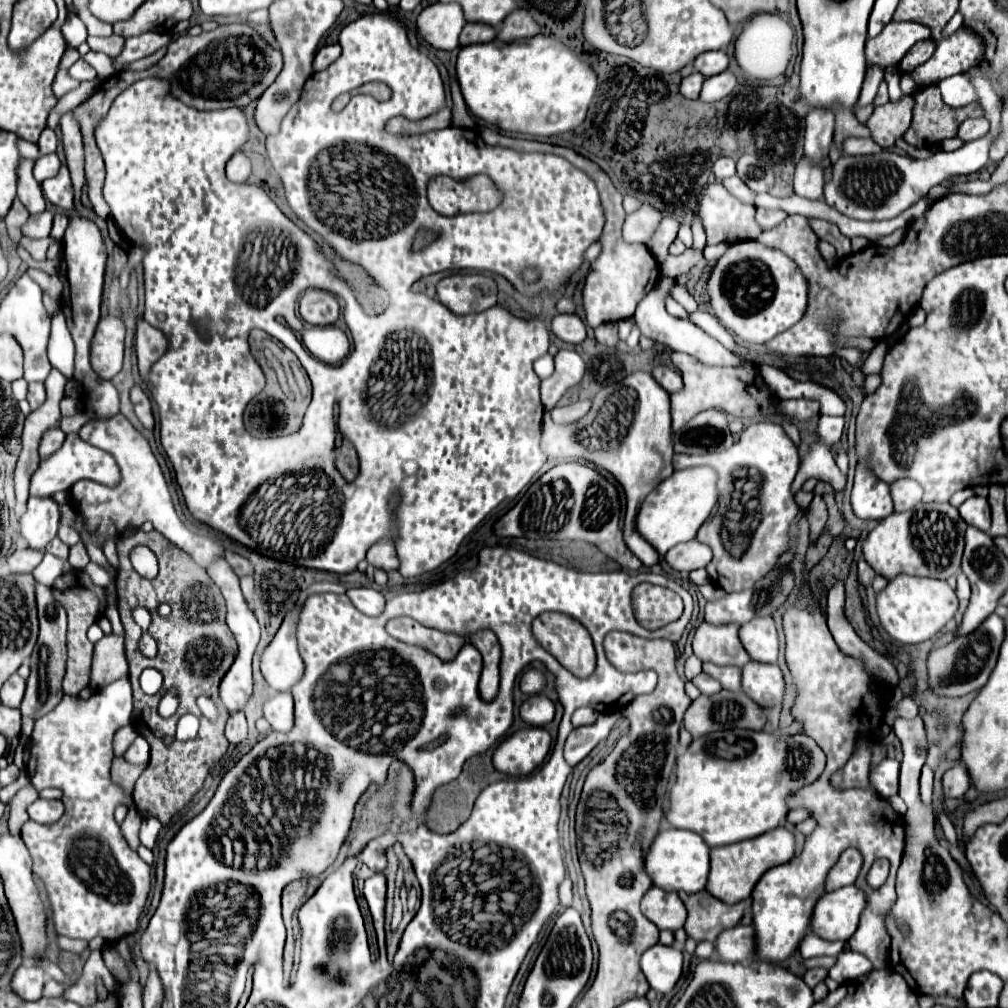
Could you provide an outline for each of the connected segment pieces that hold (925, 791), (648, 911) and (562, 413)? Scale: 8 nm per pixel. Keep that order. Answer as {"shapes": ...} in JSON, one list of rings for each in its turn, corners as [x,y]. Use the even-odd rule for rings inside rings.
{"shapes":[[[[925,765],[921,771],[921,781],[919,781],[919,795],[925,805],[931,805],[931,793],[933,793],[933,771]]],[[[651,887],[641,901],[643,915],[653,921],[659,929],[677,931],[683,927],[687,919],[687,911],[683,901],[675,891],[663,891],[659,887]]],[[[577,401],[577,403],[571,403],[567,407],[551,409],[551,417],[555,423],[569,425],[569,423],[579,421],[579,417],[585,417],[589,413],[589,409],[591,409],[591,401]]]]}

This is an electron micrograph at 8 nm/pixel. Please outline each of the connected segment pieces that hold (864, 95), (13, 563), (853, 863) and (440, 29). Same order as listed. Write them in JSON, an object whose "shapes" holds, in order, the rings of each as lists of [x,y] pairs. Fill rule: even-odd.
{"shapes":[[[[871,65],[867,69],[865,83],[863,83],[863,89],[861,89],[861,95],[859,95],[857,105],[869,105],[869,103],[873,103],[881,81],[883,81],[883,67],[881,65]]],[[[19,547],[13,555],[7,557],[11,573],[31,573],[43,559],[43,551],[31,547]]],[[[845,849],[837,861],[837,865],[831,869],[827,883],[825,883],[825,891],[835,891],[841,889],[845,885],[855,883],[859,869],[863,865],[863,857],[857,849]]],[[[433,3],[417,17],[417,31],[437,49],[459,49],[459,33],[465,25],[459,3]]]]}

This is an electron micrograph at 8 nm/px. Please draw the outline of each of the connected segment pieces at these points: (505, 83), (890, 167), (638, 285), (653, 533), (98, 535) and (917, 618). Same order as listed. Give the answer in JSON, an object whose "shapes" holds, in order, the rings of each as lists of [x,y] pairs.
{"shapes":[[[[535,35],[523,41],[465,45],[457,57],[457,79],[467,107],[487,123],[527,135],[559,135],[579,127],[599,87],[597,73],[561,41]]],[[[973,67],[971,71],[967,71],[967,75],[971,77],[977,97],[981,105],[985,107],[987,119],[991,123],[991,131],[987,137],[969,141],[965,147],[951,153],[941,151],[931,159],[911,159],[911,157],[897,155],[893,151],[883,151],[879,155],[861,155],[861,157],[843,155],[833,167],[833,179],[825,183],[827,205],[851,219],[861,219],[861,221],[893,219],[901,215],[907,207],[911,207],[911,203],[925,197],[929,189],[939,185],[943,179],[949,179],[951,175],[971,175],[971,173],[981,171],[989,161],[989,145],[993,137],[999,133],[999,117],[1001,117],[999,97],[991,81],[979,67]]],[[[489,127],[481,129],[481,137],[491,143],[491,145],[503,145],[503,147],[511,147],[517,151],[543,151],[543,153],[557,153],[561,157],[565,157],[567,161],[571,161],[575,167],[587,171],[589,177],[595,179],[599,195],[601,195],[601,203],[605,209],[605,229],[601,235],[603,241],[603,251],[597,257],[597,261],[593,261],[591,271],[585,279],[585,287],[583,287],[583,307],[585,307],[585,321],[589,327],[599,327],[605,321],[621,321],[621,319],[629,319],[635,313],[637,303],[649,293],[649,289],[653,287],[653,283],[657,281],[657,261],[653,259],[653,255],[647,251],[645,245],[629,245],[621,239],[621,225],[625,221],[625,209],[623,209],[623,195],[615,189],[615,185],[611,183],[611,179],[589,159],[581,157],[579,153],[575,153],[573,149],[565,149],[565,147],[557,147],[557,145],[549,145],[549,143],[539,143],[539,141],[529,141],[529,139],[515,139],[515,137],[505,137]]],[[[687,467],[667,477],[641,505],[637,515],[637,531],[665,555],[671,547],[695,539],[699,527],[707,521],[713,507],[717,505],[717,473],[711,467]]],[[[121,413],[111,417],[109,421],[89,421],[89,425],[81,427],[79,437],[83,441],[111,453],[121,469],[121,483],[113,489],[99,485],[95,481],[77,481],[71,487],[71,497],[77,503],[75,509],[83,515],[85,531],[97,547],[103,547],[107,539],[117,541],[119,537],[123,537],[125,531],[141,529],[141,525],[145,521],[151,521],[153,527],[161,535],[165,535],[179,549],[189,553],[199,567],[207,569],[207,565],[211,565],[211,561],[217,561],[219,557],[223,557],[223,547],[217,541],[213,541],[211,537],[195,535],[181,523],[181,519],[175,513],[167,481],[161,473],[161,467],[159,467],[155,455],[151,453],[147,439]]],[[[897,575],[875,597],[875,609],[879,615],[881,627],[895,641],[905,645],[923,643],[935,637],[945,627],[945,623],[953,619],[957,605],[959,601],[955,597],[955,591],[947,585],[947,581],[923,579],[923,577],[911,577],[911,575]]]]}

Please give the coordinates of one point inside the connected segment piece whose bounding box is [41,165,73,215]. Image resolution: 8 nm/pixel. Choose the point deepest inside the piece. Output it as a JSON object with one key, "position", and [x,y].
{"position":[59,190]}

